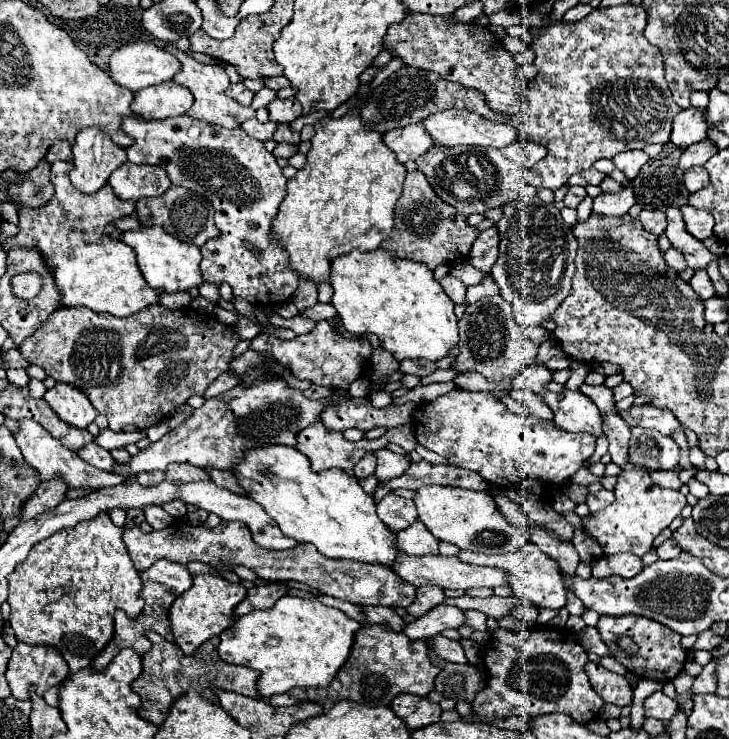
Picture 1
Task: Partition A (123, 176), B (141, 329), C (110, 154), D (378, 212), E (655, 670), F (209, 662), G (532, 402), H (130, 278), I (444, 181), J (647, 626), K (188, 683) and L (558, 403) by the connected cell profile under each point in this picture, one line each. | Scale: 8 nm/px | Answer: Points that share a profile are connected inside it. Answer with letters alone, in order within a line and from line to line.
A
B
C
D
E J
F K
G
H
I
L

